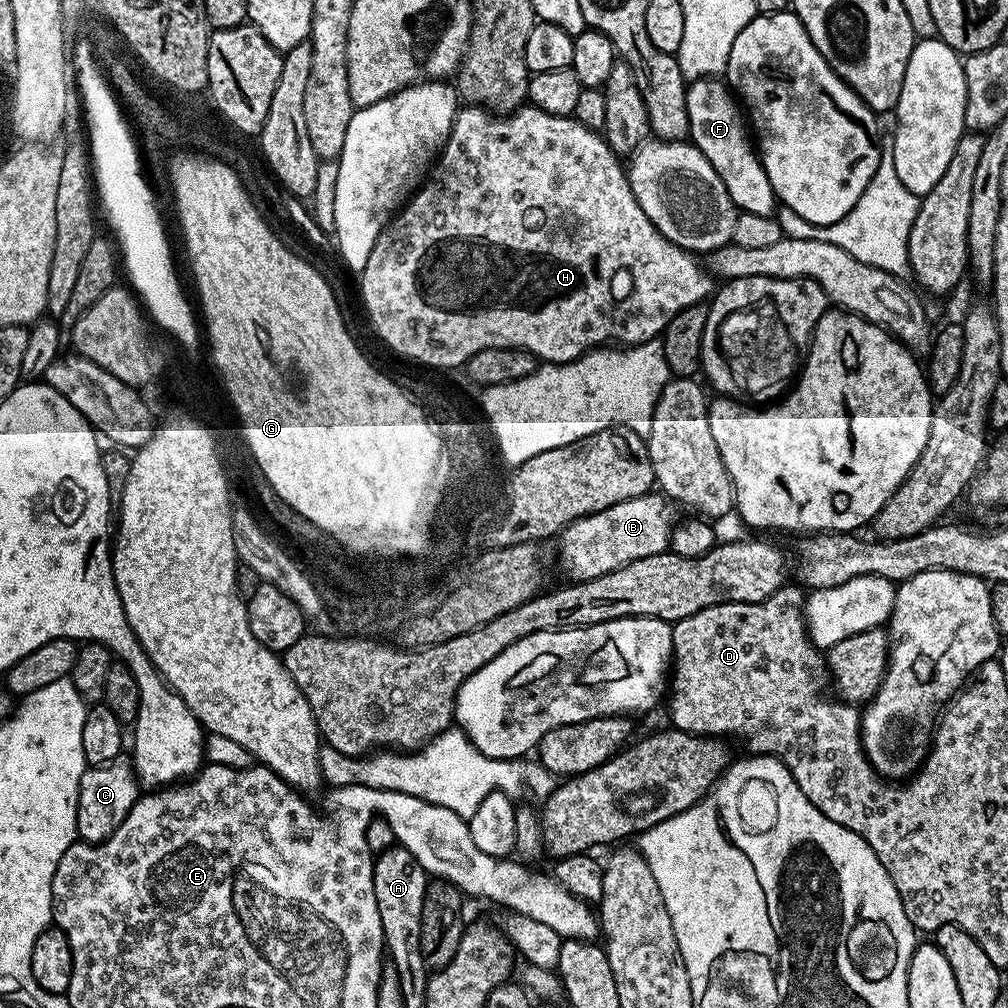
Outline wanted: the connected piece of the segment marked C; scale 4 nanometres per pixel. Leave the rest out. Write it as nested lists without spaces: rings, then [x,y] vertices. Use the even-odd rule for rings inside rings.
[[[117,758],[108,764],[85,767],[76,807],[77,837],[86,844],[101,844],[110,838],[110,834],[122,826],[126,814],[130,814],[141,792],[142,785],[136,778],[136,770],[127,759]]]

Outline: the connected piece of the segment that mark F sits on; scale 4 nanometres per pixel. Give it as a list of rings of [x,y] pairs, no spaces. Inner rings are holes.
[[[720,78],[691,81],[686,94],[686,114],[690,114],[688,134],[691,143],[704,155],[706,162],[714,166],[718,178],[722,178],[722,186],[726,186],[726,194],[730,194],[737,209],[772,216],[777,211],[778,201],[770,186],[770,178],[766,178],[764,163],[750,135],[745,113],[731,87]]]

